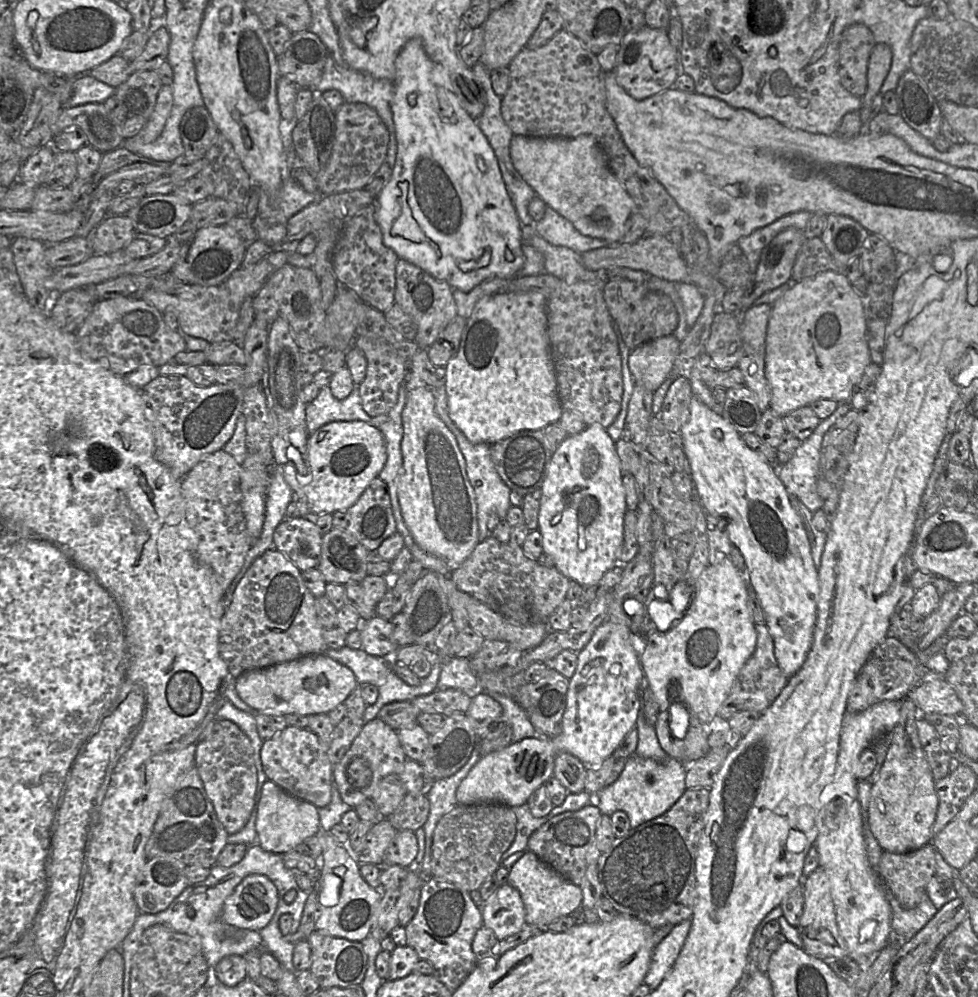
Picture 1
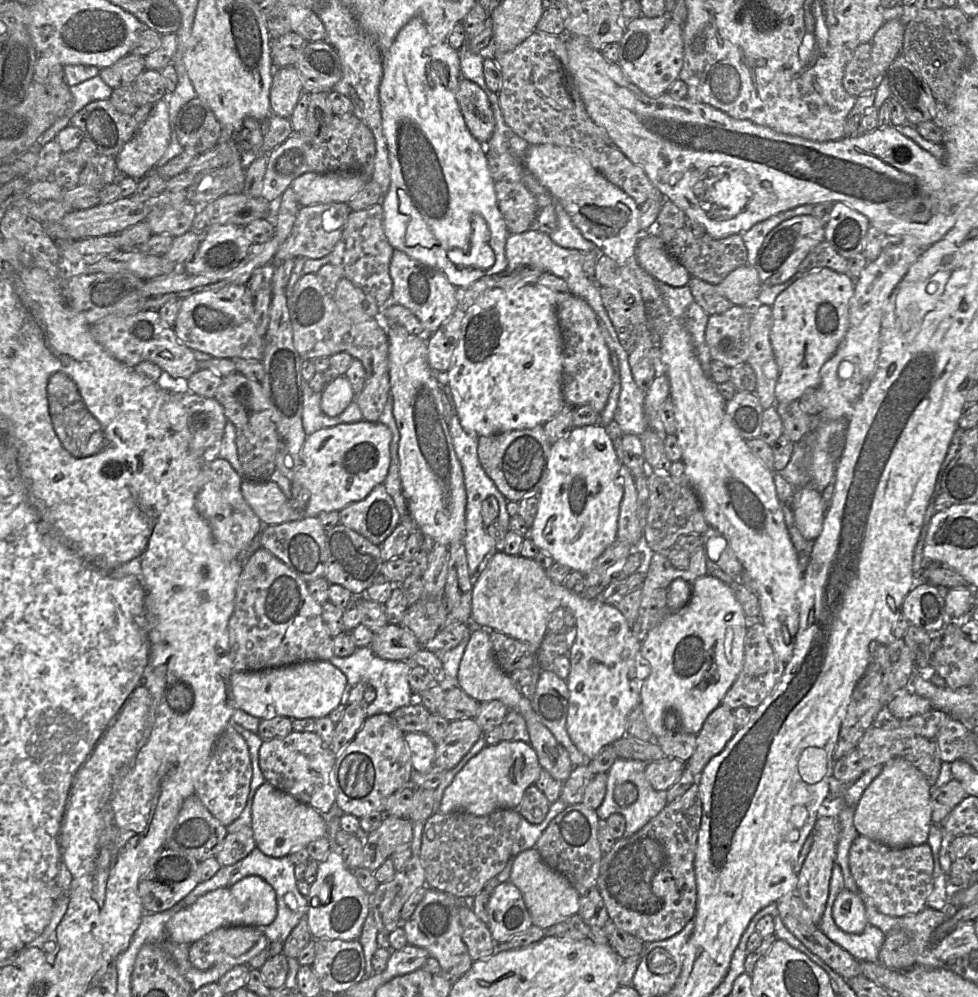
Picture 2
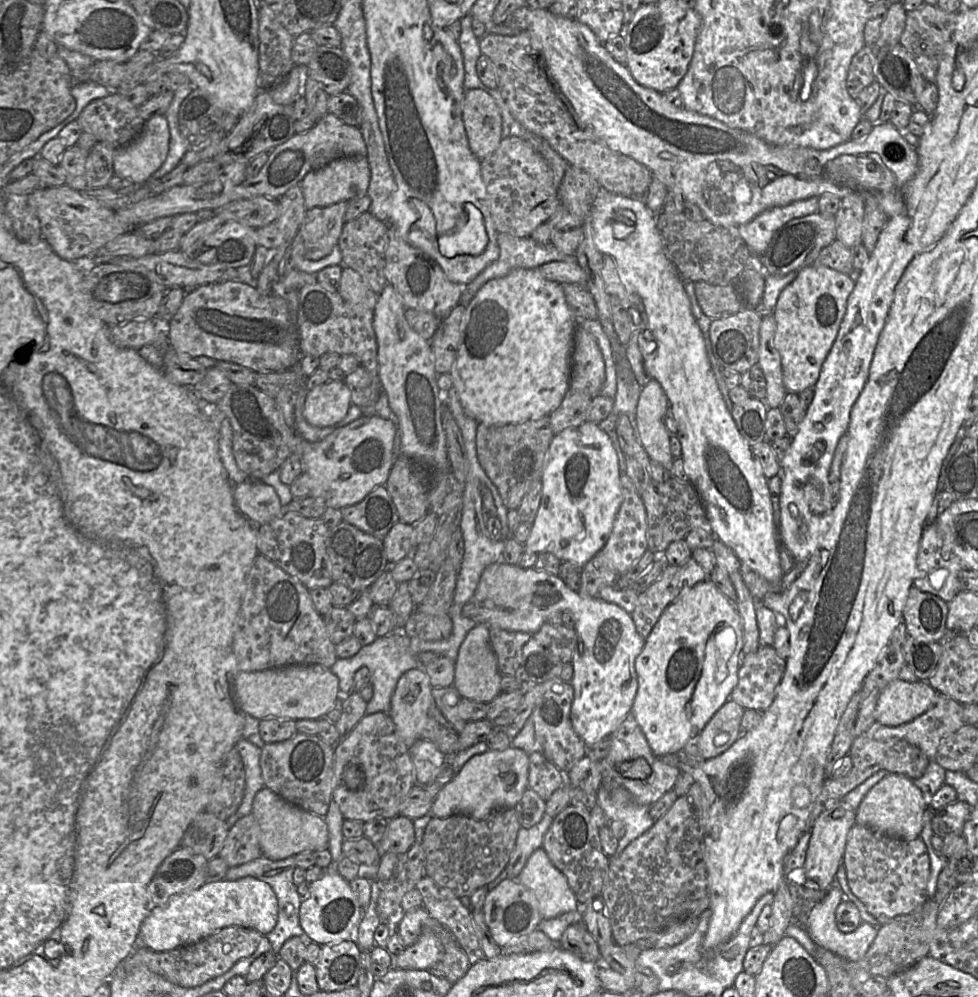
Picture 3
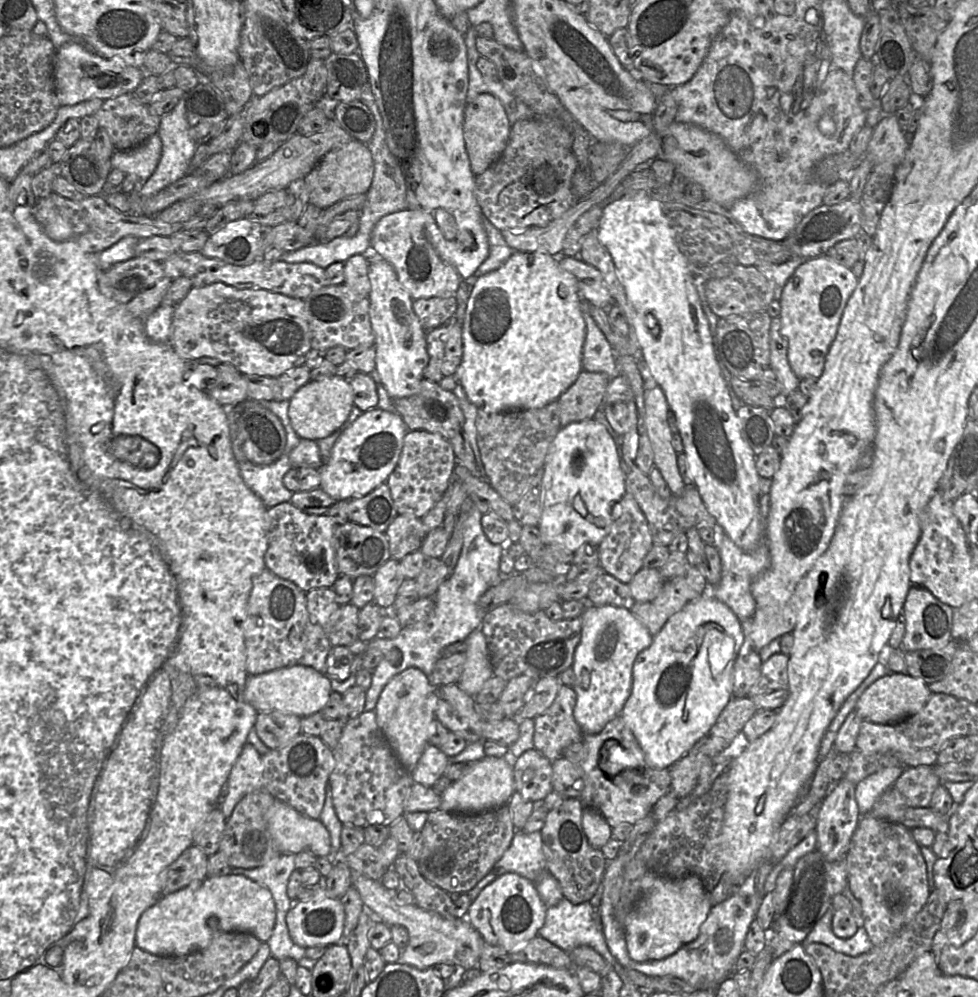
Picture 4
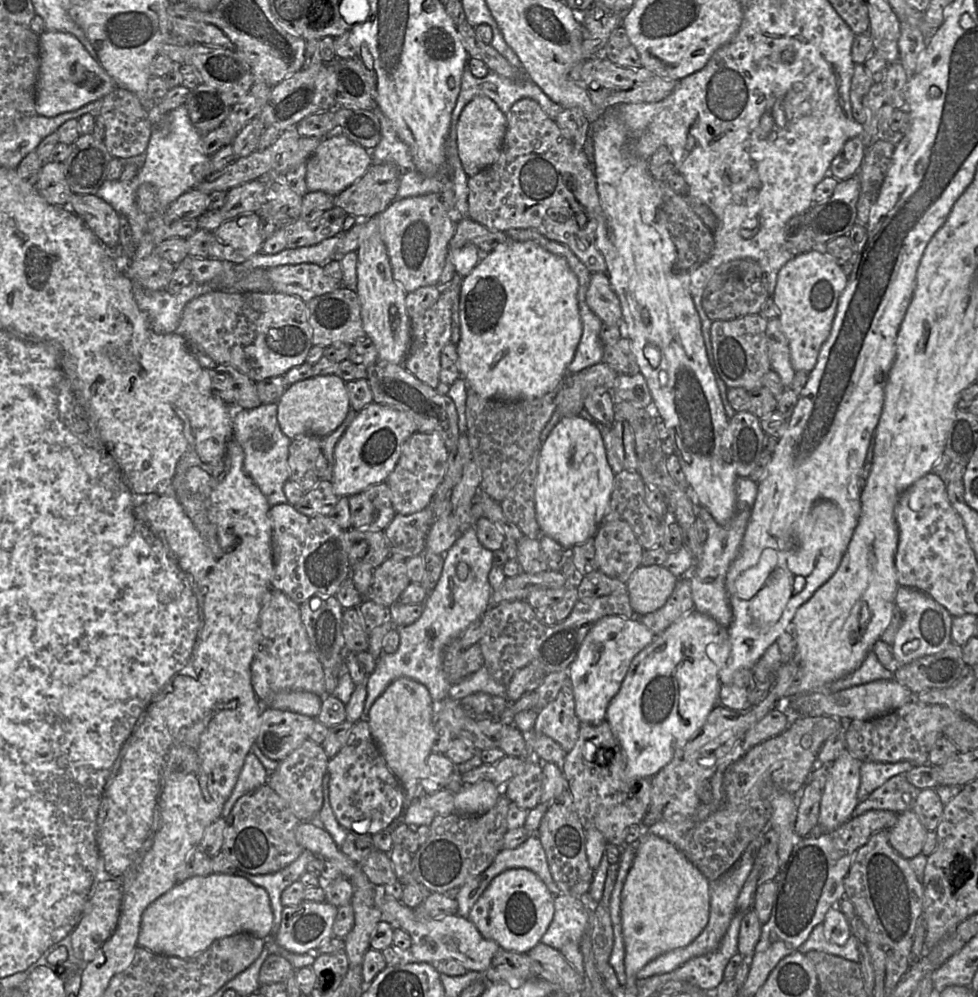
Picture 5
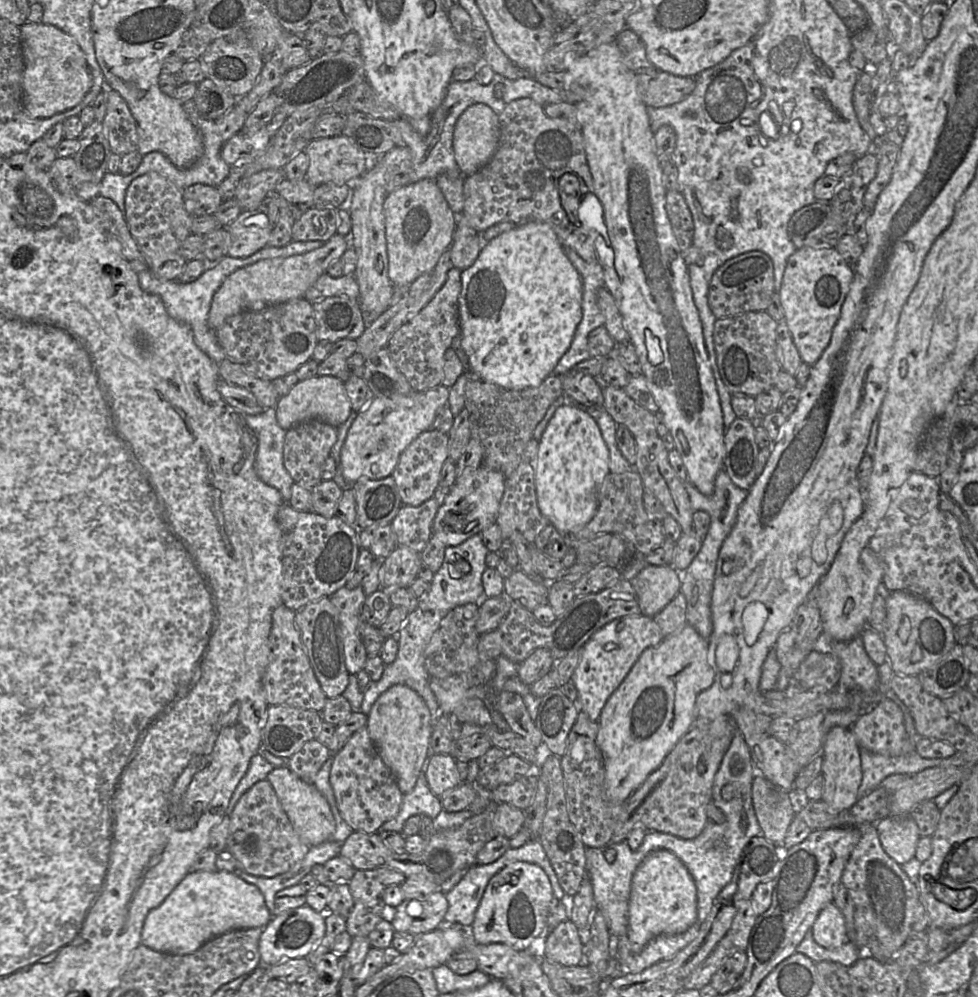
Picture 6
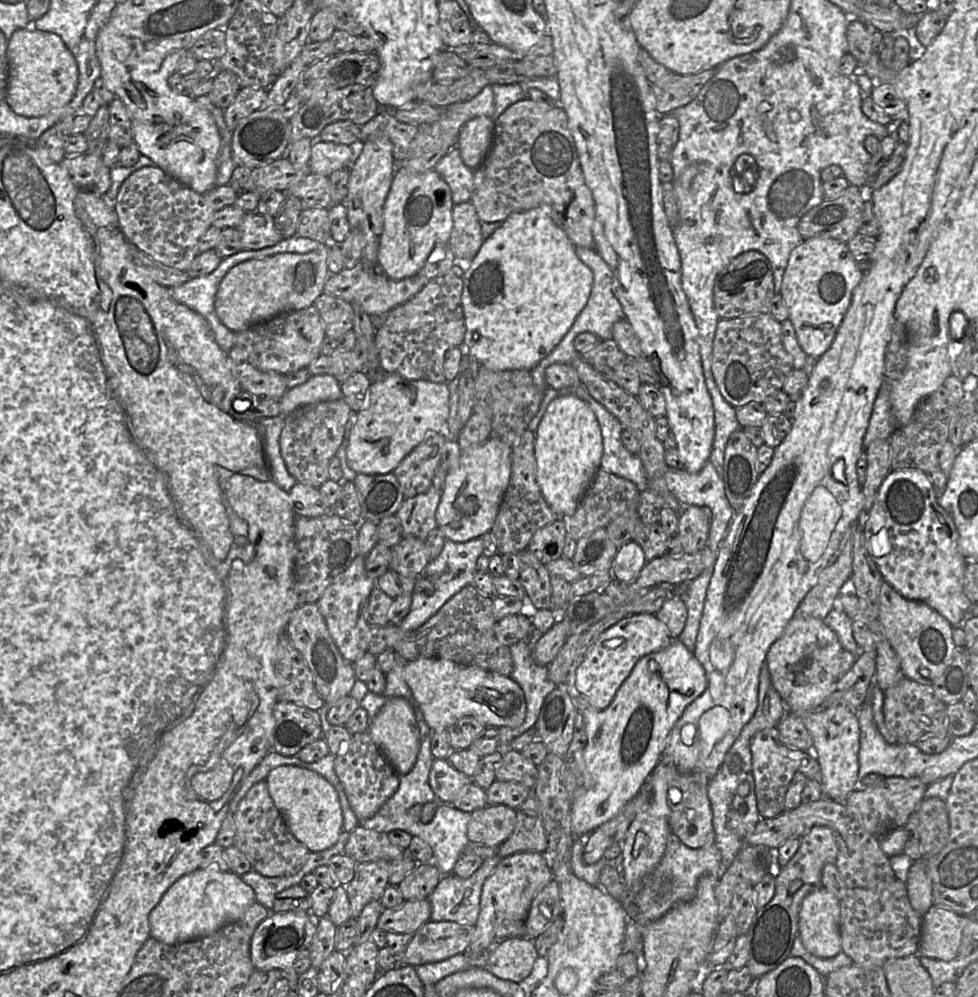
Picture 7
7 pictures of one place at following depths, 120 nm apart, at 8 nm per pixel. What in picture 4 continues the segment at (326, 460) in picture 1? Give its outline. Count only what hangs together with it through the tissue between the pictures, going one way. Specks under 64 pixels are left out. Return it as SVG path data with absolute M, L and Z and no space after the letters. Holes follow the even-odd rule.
M373 408L347 427L334 443L327 462L319 469L320 488L335 500L351 500L369 494L385 483L399 460L408 429L395 412Z

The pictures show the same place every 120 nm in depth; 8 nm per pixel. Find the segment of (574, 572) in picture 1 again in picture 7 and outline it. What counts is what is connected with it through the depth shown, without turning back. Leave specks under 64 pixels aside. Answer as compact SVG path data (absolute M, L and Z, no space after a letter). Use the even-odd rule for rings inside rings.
M573 394L556 397L547 407L535 431L537 483L551 509L562 517L573 515L600 469L603 440L595 413Z

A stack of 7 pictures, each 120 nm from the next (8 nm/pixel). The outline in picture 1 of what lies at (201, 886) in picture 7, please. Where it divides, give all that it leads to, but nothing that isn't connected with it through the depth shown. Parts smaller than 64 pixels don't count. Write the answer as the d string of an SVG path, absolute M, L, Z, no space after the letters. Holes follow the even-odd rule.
M250 874L225 900L222 919L240 929L259 931L271 921L278 906L278 891L265 875Z

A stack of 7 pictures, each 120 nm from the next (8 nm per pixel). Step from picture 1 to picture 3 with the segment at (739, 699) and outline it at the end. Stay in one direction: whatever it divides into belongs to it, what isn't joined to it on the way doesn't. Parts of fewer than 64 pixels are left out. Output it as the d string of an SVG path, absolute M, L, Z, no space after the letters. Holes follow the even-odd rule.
M760 645L755 652L742 655L738 682L729 698L744 709L767 710L773 702L785 666L786 660L777 654L773 646Z

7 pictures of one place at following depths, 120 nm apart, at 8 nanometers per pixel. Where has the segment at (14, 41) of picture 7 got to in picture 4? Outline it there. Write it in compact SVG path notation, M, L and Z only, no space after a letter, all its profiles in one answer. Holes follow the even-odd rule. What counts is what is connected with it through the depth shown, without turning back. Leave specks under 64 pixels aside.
M66 43L56 49L53 63L55 95L60 106L75 105L99 98L103 101L133 92L145 74L141 68L128 66L118 60L108 60L88 52L77 43Z

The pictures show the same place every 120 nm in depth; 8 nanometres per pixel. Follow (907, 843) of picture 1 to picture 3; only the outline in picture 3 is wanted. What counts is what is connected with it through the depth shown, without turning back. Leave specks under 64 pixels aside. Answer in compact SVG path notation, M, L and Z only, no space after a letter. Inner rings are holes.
M889 773L864 796L856 810L855 821L887 836L913 840L919 838L923 829L926 809L923 794L911 778Z

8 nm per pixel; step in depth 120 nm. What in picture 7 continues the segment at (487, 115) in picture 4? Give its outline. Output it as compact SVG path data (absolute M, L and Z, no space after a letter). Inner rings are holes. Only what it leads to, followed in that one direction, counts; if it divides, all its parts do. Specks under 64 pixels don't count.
M477 116L461 128L456 146L470 169L477 169L488 155L493 144L494 125L492 118Z

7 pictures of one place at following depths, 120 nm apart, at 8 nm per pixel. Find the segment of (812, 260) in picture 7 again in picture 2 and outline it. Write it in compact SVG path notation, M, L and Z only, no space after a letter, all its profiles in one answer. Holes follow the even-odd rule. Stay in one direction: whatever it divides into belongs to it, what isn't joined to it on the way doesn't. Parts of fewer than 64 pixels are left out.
M820 268L803 274L775 299L770 343L778 366L776 403L799 401L809 388L818 388L820 370L835 353L849 326L849 301L854 281L847 273Z

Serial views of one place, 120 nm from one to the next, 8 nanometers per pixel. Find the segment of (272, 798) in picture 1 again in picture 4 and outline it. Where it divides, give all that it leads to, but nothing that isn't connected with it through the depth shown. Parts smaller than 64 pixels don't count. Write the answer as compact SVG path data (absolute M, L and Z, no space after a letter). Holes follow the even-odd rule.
M275 800L266 813L266 822L278 853L310 852L317 857L331 854L331 837L319 819L312 819L292 806Z

